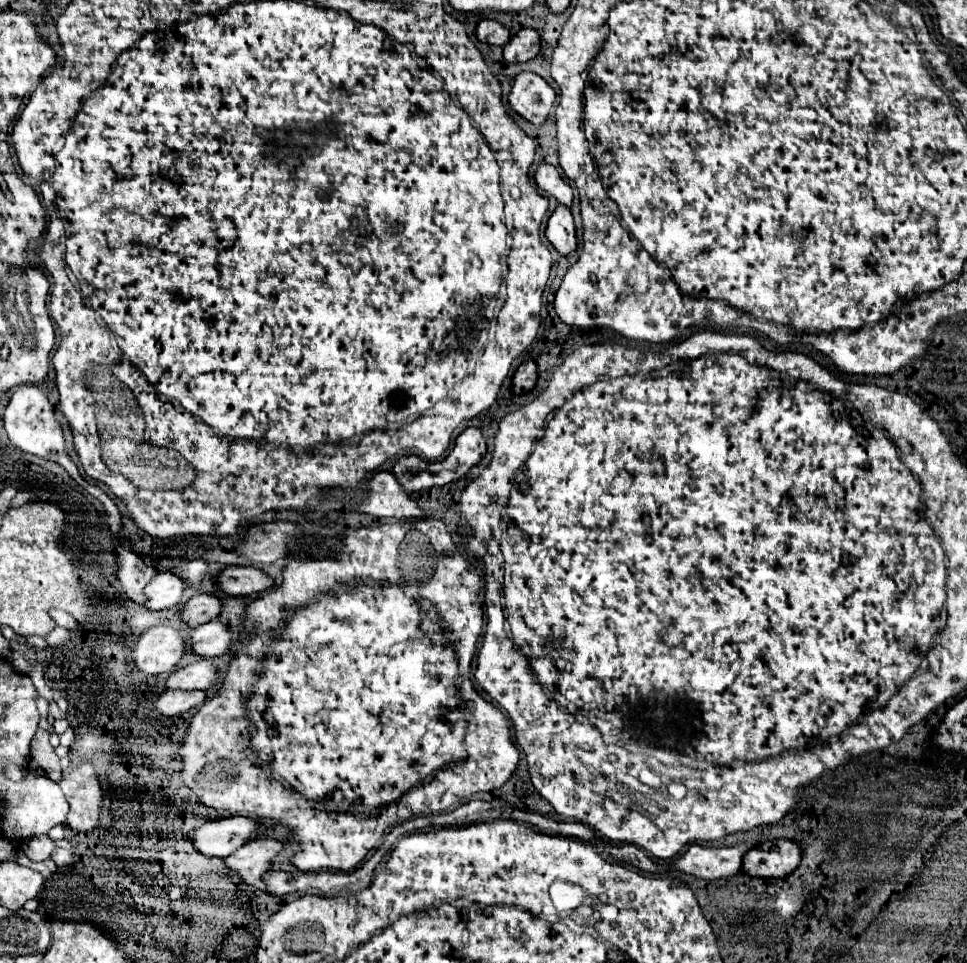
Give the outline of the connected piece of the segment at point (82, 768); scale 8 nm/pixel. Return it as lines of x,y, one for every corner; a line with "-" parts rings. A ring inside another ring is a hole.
70,764
58,784
70,804
68,826
78,832
94,830
104,792
92,772
92,764

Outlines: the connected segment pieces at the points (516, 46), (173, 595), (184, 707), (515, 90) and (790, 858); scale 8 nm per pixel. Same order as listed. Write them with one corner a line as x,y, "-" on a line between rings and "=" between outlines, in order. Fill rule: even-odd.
520,30
512,40
504,46
504,60
514,64
514,62
528,62
536,58
540,52
540,36
536,30
=
160,572
148,582
144,590
146,594
144,606
148,610
164,610
178,606
182,602
184,590
186,590
186,582
182,578
178,578
172,572
=
166,690
158,696
158,700
154,702
154,708
156,708
158,714
172,718
172,716
178,716
182,712
198,708
204,700
206,700
206,694
200,692
200,690
192,690
192,692
=
522,72
514,78
510,92
510,108
532,124
544,124
556,102
552,86
534,72
=
770,840
742,856
742,874
754,878
784,878
800,862
800,846
792,840

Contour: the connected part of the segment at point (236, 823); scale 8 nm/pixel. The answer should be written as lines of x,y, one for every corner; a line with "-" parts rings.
244,816
216,818
192,832
192,844
204,856
226,858
236,848
250,842
256,828
258,824

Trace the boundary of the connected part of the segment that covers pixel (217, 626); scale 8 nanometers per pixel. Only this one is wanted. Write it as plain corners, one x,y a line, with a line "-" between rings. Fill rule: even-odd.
214,620
194,628
192,634
188,636
188,646
192,648
194,654
202,658
214,658
214,656
226,654
230,650
230,644
238,640
238,636
240,636
240,630
234,630

